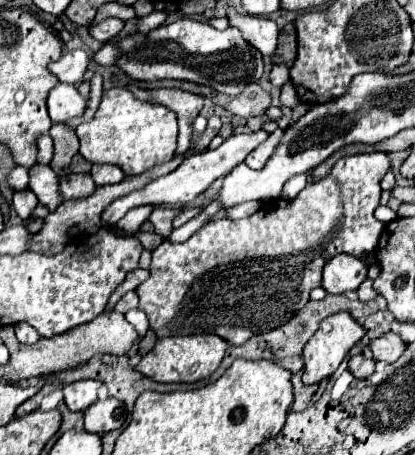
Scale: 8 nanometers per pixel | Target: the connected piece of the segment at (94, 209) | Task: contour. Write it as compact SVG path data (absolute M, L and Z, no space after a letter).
M175 157L175 159L171 159L169 163L161 163L161 165L157 165L157 167L153 167L153 169L149 169L149 171L145 171L143 175L125 177L125 179L123 179L121 183L117 183L117 185L103 185L103 187L97 187L97 189L93 191L93 195L89 195L89 197L85 197L85 199L71 199L71 201L65 201L55 213L49 213L49 215L45 217L43 229L41 229L37 235L33 235L33 239L31 239L29 247L27 247L27 251L45 253L45 255L57 255L57 253L61 253L61 249L68 243L68 231L73 225L77 225L85 235L97 233L97 229L101 229L101 219L99 219L99 217L101 217L101 211L103 211L111 201L115 201L117 197L129 195L129 193L133 193L133 191L137 191L137 189L143 189L143 187L145 187L147 183L151 183L153 179L171 173L173 169L177 169L177 165L181 165L183 159L185 159L185 157Z

